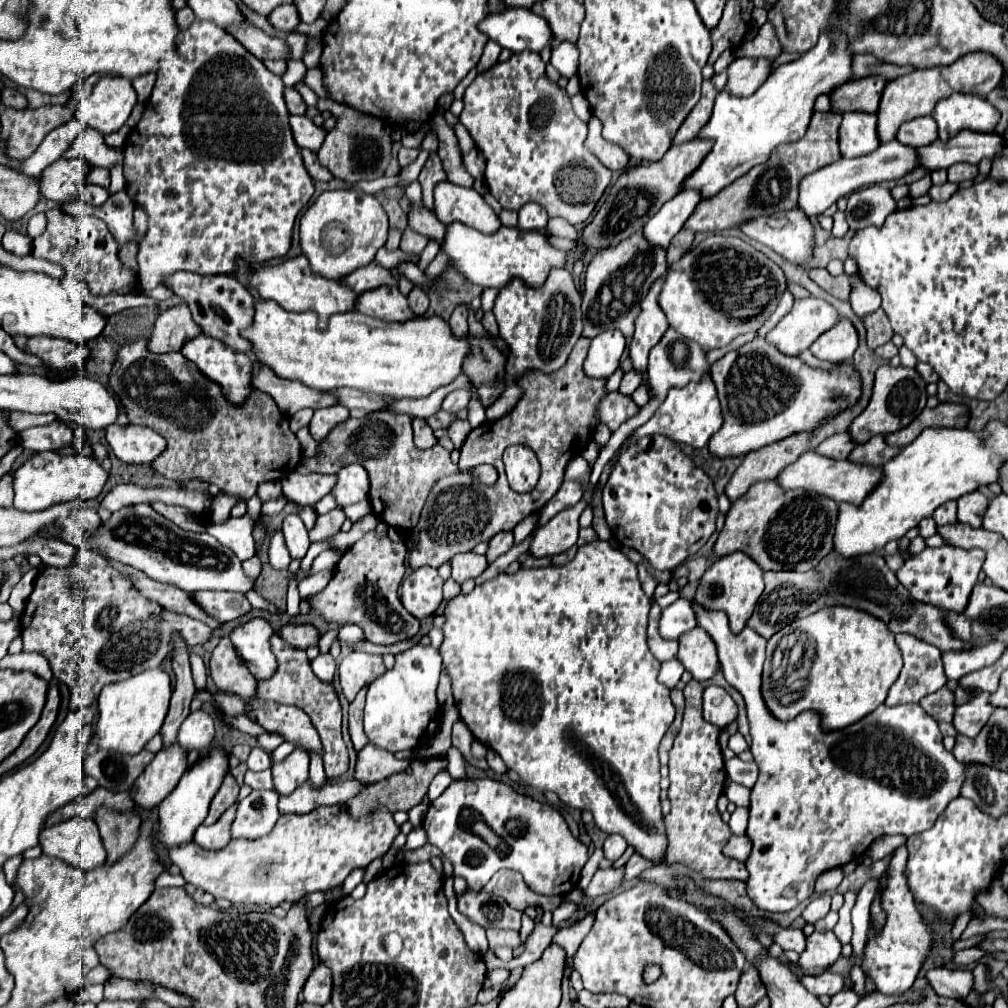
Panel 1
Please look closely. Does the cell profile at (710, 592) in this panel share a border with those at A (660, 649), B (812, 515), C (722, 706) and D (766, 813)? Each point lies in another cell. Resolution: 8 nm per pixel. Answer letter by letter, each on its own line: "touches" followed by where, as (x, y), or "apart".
A: apart
B: touches (744, 553)
C: apart
D: touches (723, 612)

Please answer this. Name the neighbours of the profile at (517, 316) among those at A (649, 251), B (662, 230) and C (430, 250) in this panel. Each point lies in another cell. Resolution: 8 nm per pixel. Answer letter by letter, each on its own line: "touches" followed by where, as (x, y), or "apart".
A: touches (581, 310)
B: apart
C: apart

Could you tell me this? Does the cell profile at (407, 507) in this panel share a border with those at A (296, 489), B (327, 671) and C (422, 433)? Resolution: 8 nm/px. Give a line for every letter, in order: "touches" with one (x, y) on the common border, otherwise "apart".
A: touches (316, 472)
B: apart
C: touches (414, 442)

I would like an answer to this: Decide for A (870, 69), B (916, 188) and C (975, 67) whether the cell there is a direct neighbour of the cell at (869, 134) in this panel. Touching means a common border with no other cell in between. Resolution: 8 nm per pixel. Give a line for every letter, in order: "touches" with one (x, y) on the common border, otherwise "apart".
A: apart
B: apart
C: touches (876, 129)

